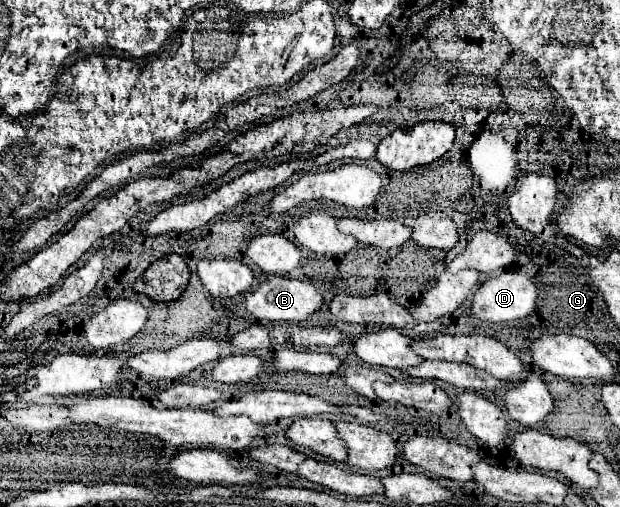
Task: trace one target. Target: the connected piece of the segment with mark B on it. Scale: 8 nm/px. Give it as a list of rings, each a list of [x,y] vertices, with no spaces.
[[[272,276],[258,284],[256,290],[244,294],[244,306],[248,312],[252,312],[258,320],[270,320],[270,322],[302,322],[310,314],[318,312],[322,306],[322,296],[312,288],[308,282],[290,280],[284,276]]]

